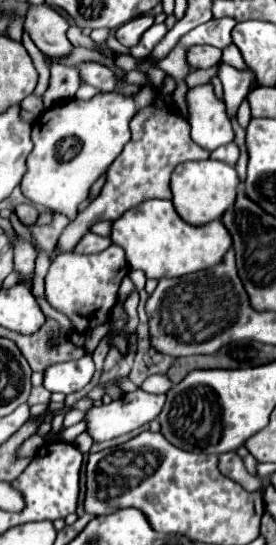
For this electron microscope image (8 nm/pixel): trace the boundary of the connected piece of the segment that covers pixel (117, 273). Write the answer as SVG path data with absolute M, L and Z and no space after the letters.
M110 245L106 251L96 255L62 253L48 269L48 275L44 279L44 295L56 311L64 313L70 319L74 331L90 333L92 329L110 321L112 307L118 301L118 287L128 271L130 269L124 257L124 249L118 249L116 245Z

